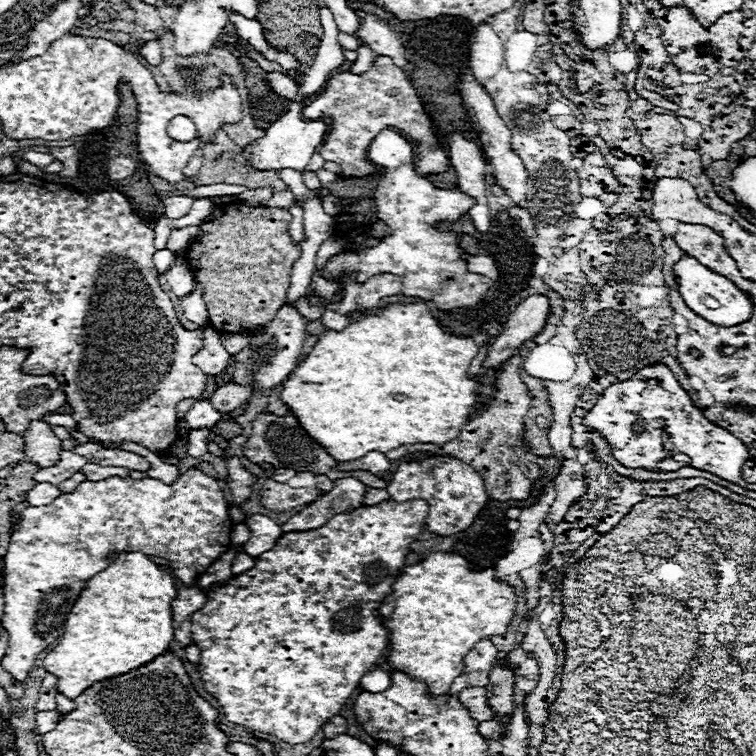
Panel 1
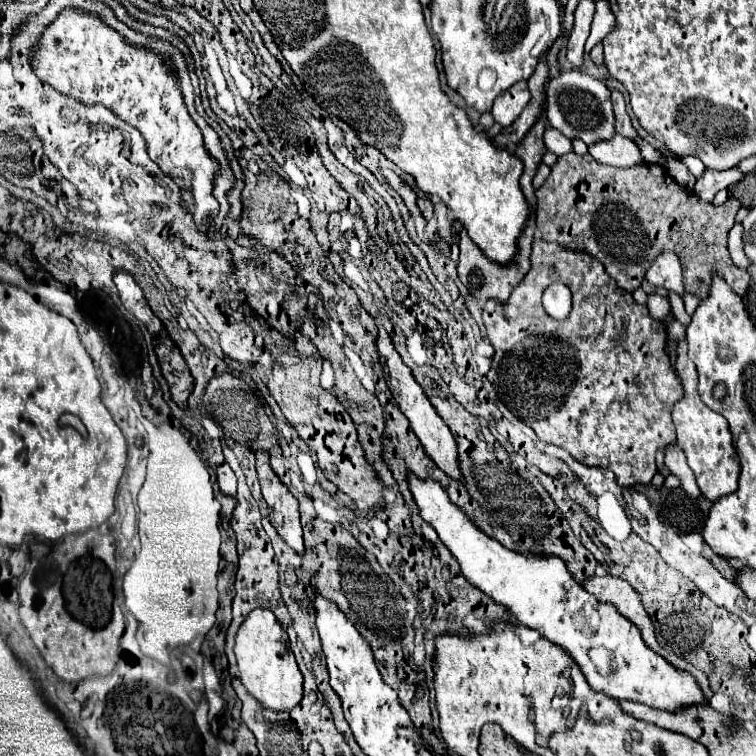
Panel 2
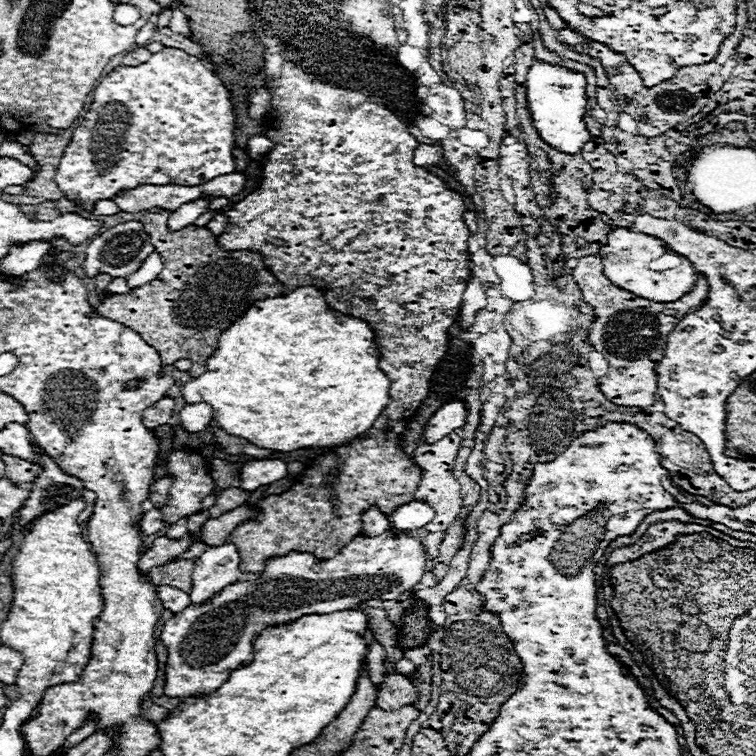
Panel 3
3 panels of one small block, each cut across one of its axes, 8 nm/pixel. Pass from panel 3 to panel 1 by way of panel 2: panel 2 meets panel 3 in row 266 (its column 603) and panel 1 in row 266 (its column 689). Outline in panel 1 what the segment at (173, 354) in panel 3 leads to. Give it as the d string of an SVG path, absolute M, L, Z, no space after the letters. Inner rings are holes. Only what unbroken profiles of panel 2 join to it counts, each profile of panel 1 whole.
M242 202L214 206L212 214L200 226L200 234L188 246L186 252L186 262L190 264L196 282L204 286L202 300L208 310L208 322L214 330L230 334L248 334L250 330L254 330L254 326L262 326L274 318L290 286L290 268L300 258L300 246L290 240L288 226L290 212L280 208L250 208Z

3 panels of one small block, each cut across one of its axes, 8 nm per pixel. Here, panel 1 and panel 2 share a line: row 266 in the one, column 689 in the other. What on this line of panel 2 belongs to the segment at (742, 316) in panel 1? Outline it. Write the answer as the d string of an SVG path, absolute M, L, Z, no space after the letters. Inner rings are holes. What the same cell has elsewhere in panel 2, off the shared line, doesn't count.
M408 472L408 484L410 484L410 492L414 496L414 502L420 510L420 516L424 518L424 522L428 522L440 542L450 550L450 554L458 560L460 570L464 574L464 578L468 578L468 582L472 586L476 586L478 590L482 590L486 596L490 596L496 604L502 604L504 608L508 608L512 612L512 616L518 618L518 622L530 630L538 630L540 636L556 646L560 646L564 652L568 652L574 662L580 666L580 670L584 672L586 680L596 680L596 678L588 678L588 674L594 670L594 662L588 656L590 648L606 648L610 652L610 656L614 658L616 664L616 676L614 680L598 680L598 682L588 682L594 692L602 692L614 700L632 700L632 702L640 702L646 704L650 708L656 710L666 710L666 712L678 712L680 708L686 706L696 706L696 704L706 704L706 696L700 690L698 682L684 670L674 668L670 662L666 662L662 656L658 656L654 650L650 650L644 640L640 638L640 630L636 630L636 626L632 626L632 622L628 622L622 614L618 614L618 610L612 604L604 604L598 602L592 594L588 594L566 570L566 564L556 558L556 556L536 556L536 554L520 554L514 550L508 550L506 546L502 546L498 540L486 536L450 498L448 492L434 480L426 478L418 478L414 474Z

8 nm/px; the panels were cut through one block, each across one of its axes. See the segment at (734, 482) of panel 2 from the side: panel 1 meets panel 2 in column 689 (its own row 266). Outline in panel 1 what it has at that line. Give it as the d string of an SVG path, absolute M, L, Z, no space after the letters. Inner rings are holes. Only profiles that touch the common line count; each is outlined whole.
M382 130L374 142L370 142L370 162L382 170L372 196L376 216L390 226L392 236L374 248L358 252L358 282L366 282L366 278L380 272L390 272L402 278L404 296L432 300L440 310L478 304L488 286L482 284L480 274L466 272L466 262L460 258L462 250L454 232L434 228L436 224L452 222L466 214L474 200L464 196L458 188L436 188L428 178L420 176L414 168L412 142L394 130Z

